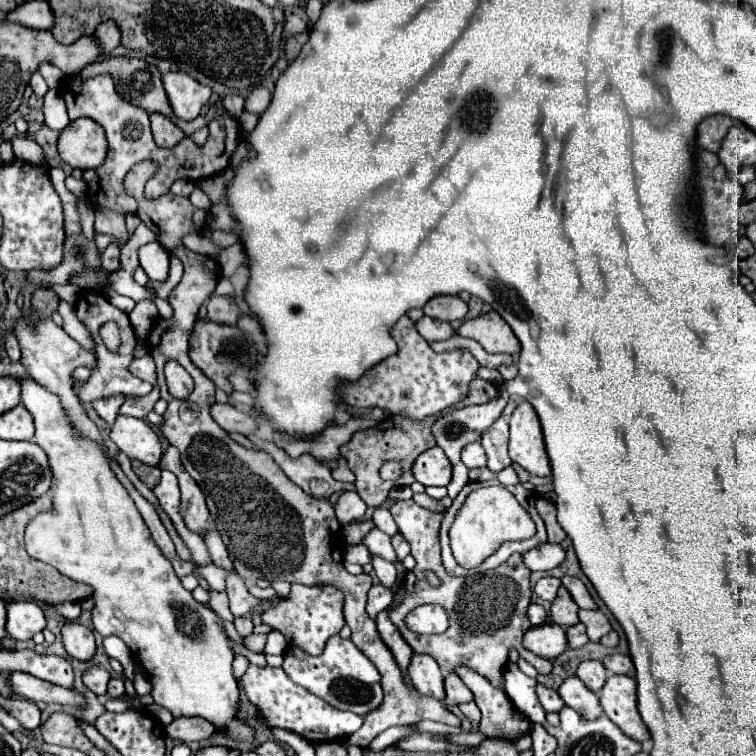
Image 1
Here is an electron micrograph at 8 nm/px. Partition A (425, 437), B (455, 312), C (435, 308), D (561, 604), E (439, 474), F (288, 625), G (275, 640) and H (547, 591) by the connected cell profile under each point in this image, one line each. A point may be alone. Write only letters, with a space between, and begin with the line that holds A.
A
B C
D
E
F
G
H

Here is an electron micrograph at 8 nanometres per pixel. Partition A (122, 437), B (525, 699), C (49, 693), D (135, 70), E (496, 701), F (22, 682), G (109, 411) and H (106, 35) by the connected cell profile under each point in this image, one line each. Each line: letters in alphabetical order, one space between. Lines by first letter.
A
B
C F
D
E
G
H

